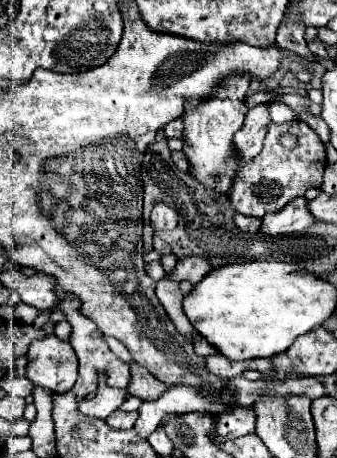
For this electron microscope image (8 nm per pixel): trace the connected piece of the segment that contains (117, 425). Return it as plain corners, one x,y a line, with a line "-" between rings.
113,412
105,422
115,430
129,430
137,420
137,412

